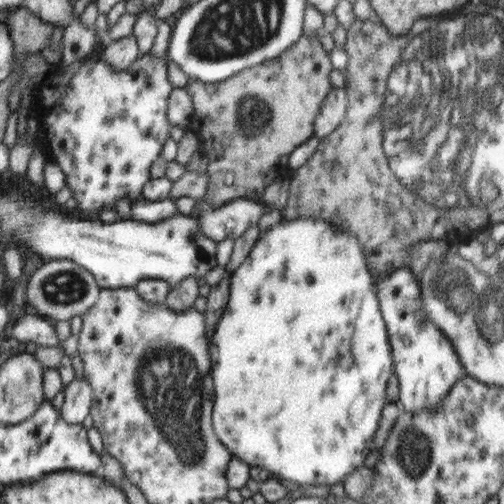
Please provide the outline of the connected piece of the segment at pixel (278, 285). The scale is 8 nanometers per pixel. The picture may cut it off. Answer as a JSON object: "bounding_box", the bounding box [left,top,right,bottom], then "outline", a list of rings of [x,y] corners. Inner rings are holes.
{"bounding_box":[209,217,393,485],"outline":[[[281,217],[279,222],[273,224],[269,230],[265,230],[265,232],[259,231],[259,236],[247,258],[235,270],[232,270],[231,275],[229,275],[226,307],[216,322],[215,331],[209,335],[211,342],[210,350],[211,354],[213,354],[213,386],[217,386],[217,402],[213,404],[213,430],[217,430],[217,434],[221,434],[221,442],[225,442],[225,446],[228,447],[229,451],[232,451],[235,458],[239,458],[239,460],[242,460],[249,466],[257,465],[263,467],[263,469],[267,469],[271,474],[277,474],[279,478],[290,480],[299,485],[337,484],[337,482],[343,482],[347,478],[347,474],[351,474],[351,472],[355,472],[355,470],[359,470],[363,466],[365,456],[371,452],[373,434],[377,430],[377,414],[381,416],[381,408],[385,404],[385,382],[389,378],[389,372],[393,370],[392,347],[389,346],[388,333],[385,324],[383,324],[384,320],[381,320],[383,314],[379,314],[379,306],[377,306],[377,298],[375,298],[375,290],[373,290],[373,278],[367,272],[368,266],[365,266],[365,260],[363,260],[363,254],[361,254],[362,248],[359,248],[359,244],[357,244],[358,240],[355,240],[355,236],[349,236],[347,232],[333,232],[329,228],[329,225],[331,223],[317,220],[317,218],[283,219]]]}

